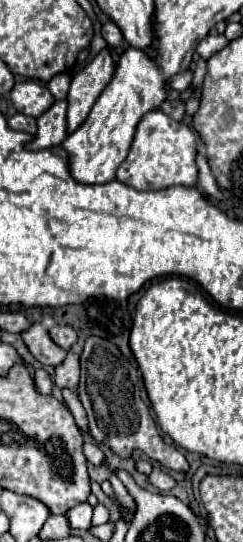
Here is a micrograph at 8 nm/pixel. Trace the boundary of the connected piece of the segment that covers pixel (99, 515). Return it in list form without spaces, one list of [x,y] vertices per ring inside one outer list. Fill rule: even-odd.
[[[97,504],[93,509],[92,526],[105,524],[110,519],[110,513],[102,504]]]

